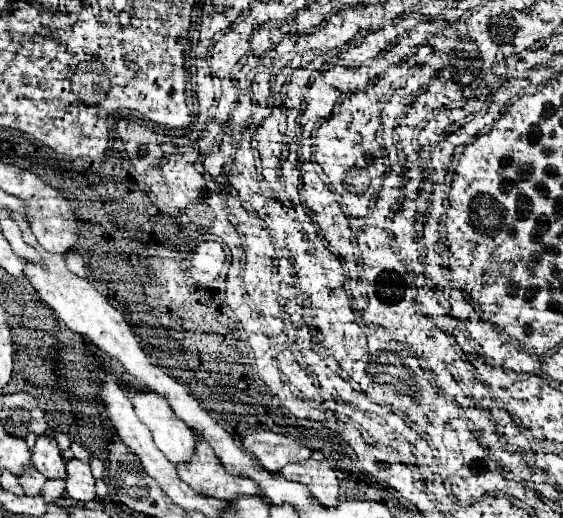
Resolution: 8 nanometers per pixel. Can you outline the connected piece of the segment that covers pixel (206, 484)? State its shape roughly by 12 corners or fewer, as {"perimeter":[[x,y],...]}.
{"perimeter":[[197,437],[191,461],[177,467],[197,493],[233,501],[257,495],[251,479],[231,475]]}

